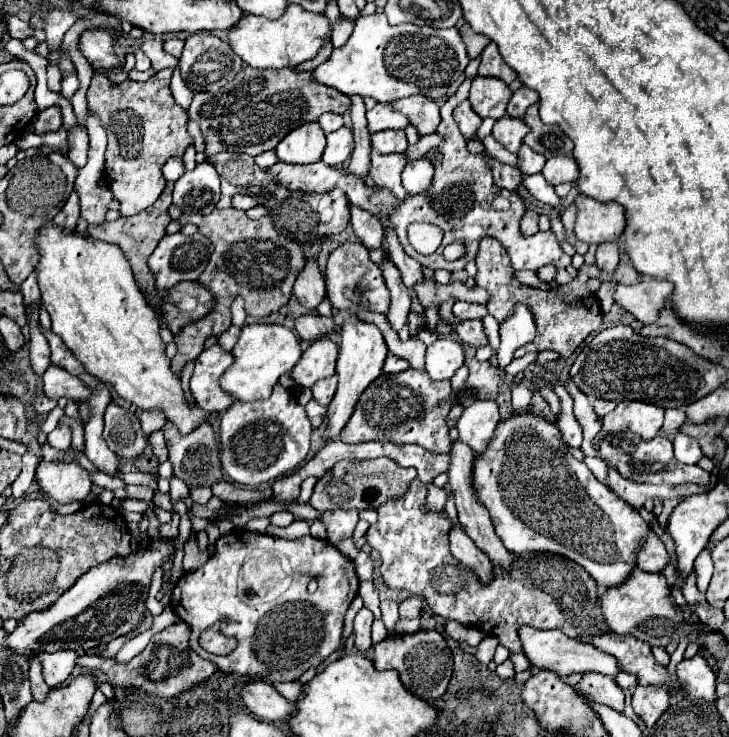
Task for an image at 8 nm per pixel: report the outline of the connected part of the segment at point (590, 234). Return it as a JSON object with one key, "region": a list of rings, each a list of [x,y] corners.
{"region":[[[579,194],[575,236],[587,244],[619,242],[625,232],[625,208],[617,202],[599,202]]]}

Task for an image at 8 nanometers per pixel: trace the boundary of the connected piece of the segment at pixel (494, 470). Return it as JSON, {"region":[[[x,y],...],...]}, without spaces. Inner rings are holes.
{"region":[[[511,416],[501,420],[491,446],[477,456],[473,466],[473,482],[481,502],[487,506],[495,532],[503,540],[503,546],[511,552],[553,552],[567,556],[581,564],[601,588],[621,586],[633,572],[637,564],[637,550],[645,544],[647,534],[651,532],[649,524],[621,500],[609,486],[599,482],[589,468],[571,458],[561,442],[561,432],[555,424],[547,422],[541,416]]]}

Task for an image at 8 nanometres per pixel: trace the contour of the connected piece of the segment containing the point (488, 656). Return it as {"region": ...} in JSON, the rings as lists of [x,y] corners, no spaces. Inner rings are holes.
{"region":[[[485,636],[477,647],[470,647],[465,643],[460,643],[460,648],[463,651],[473,654],[483,664],[489,664],[493,660],[493,654],[495,654],[497,646],[499,646],[499,638],[495,638],[495,636]]]}

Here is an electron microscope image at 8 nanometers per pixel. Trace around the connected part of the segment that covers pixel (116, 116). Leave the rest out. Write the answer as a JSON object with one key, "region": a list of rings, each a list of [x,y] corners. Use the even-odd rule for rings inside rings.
{"region":[[[161,70],[147,82],[125,80],[121,84],[111,84],[111,80],[105,74],[99,74],[99,76],[93,76],[91,86],[87,90],[87,108],[101,120],[103,128],[109,132],[107,134],[109,144],[105,152],[105,180],[115,200],[121,202],[119,212],[123,216],[133,216],[149,208],[159,198],[165,186],[165,178],[161,174],[163,164],[171,156],[183,156],[185,148],[193,144],[193,138],[187,132],[187,112],[173,100],[169,90],[171,72],[173,70]]]}

